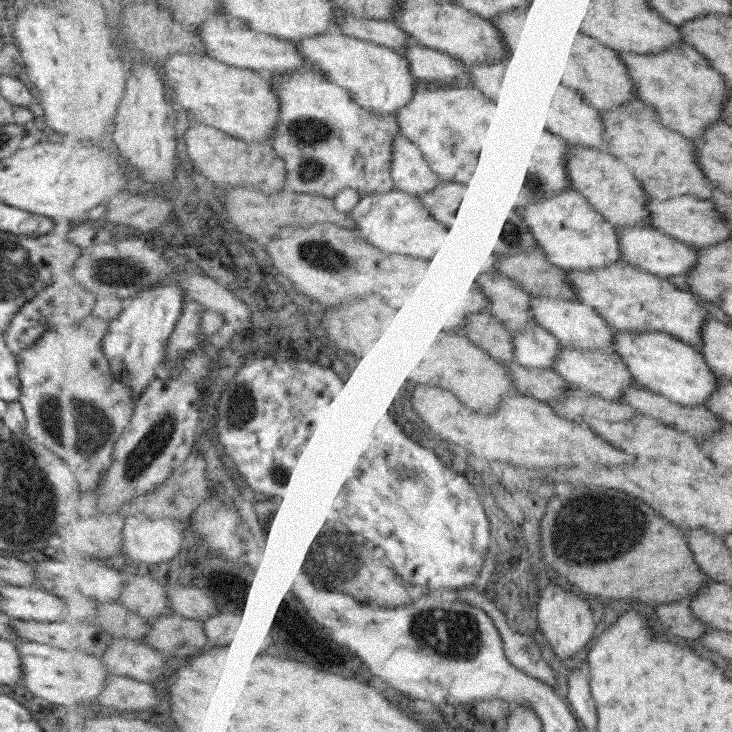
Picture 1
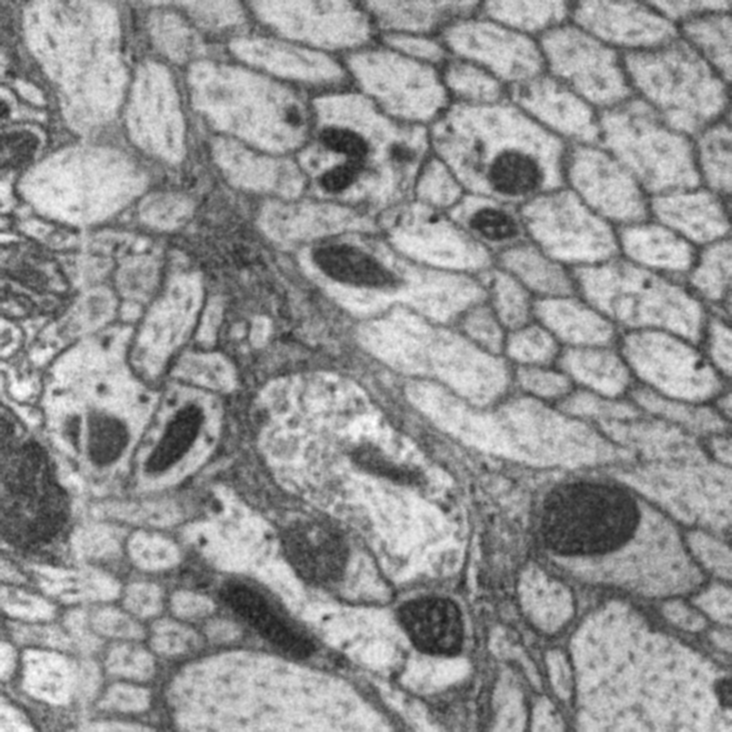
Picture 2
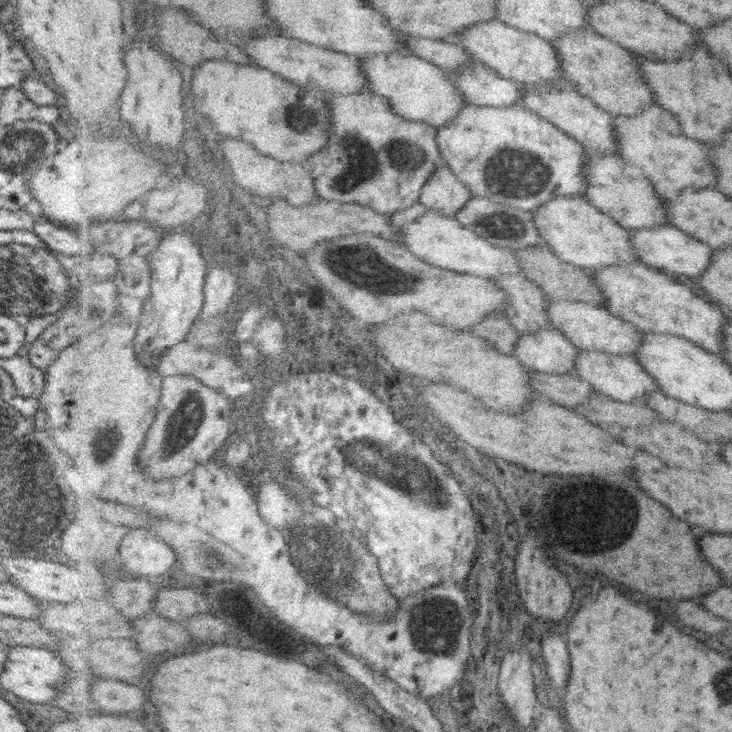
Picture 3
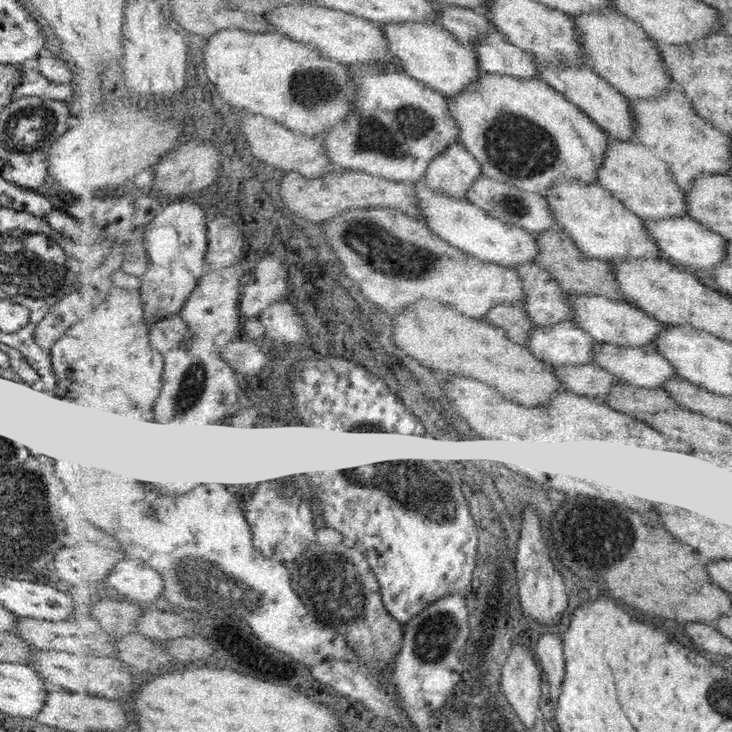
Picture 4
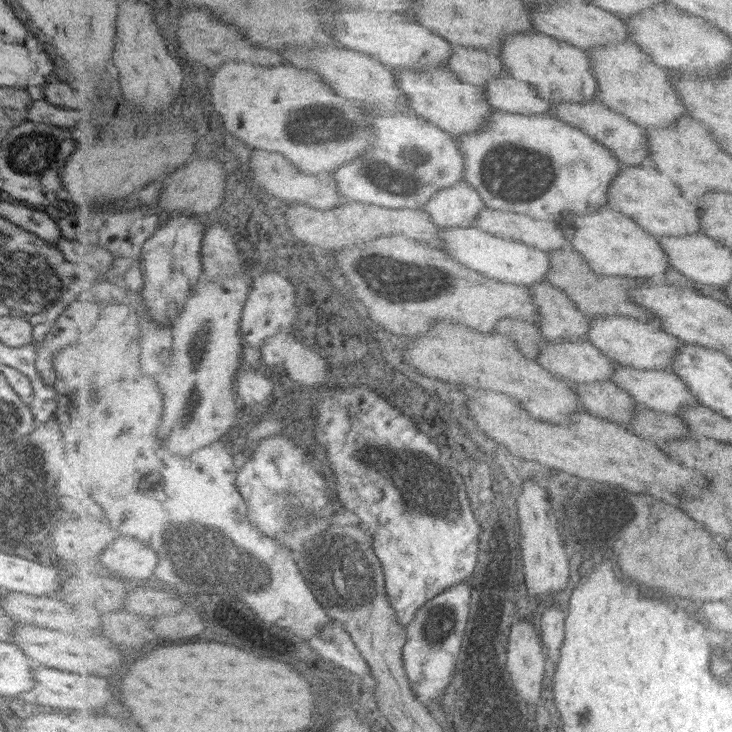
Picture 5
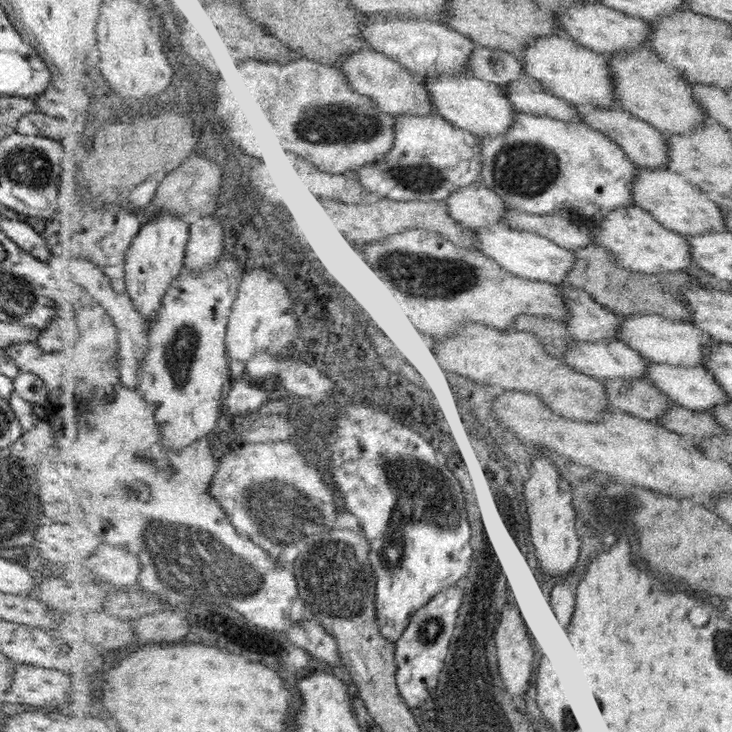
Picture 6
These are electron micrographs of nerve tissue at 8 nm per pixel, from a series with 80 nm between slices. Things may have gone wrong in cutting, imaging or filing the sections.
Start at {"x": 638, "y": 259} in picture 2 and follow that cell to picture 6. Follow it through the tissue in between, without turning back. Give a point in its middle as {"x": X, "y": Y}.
{"x": 726, "y": 256}

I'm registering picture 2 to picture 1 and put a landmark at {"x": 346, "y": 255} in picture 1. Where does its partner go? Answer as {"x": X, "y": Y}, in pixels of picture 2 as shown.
{"x": 362, "y": 263}

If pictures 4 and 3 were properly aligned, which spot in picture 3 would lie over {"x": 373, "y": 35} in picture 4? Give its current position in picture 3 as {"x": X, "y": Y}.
{"x": 369, "y": 73}

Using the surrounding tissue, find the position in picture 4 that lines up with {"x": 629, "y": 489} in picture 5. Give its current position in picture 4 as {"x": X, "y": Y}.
{"x": 626, "y": 511}

